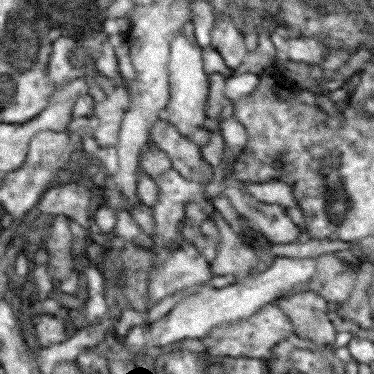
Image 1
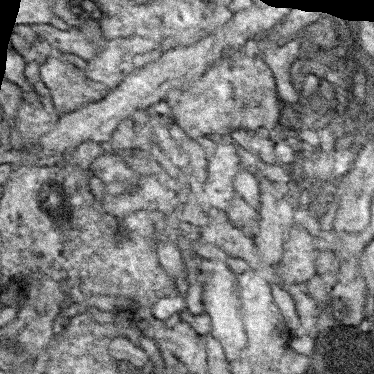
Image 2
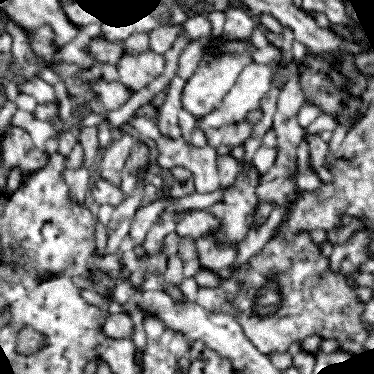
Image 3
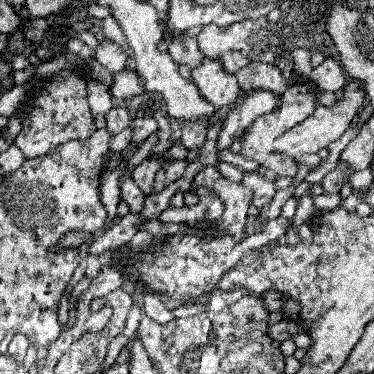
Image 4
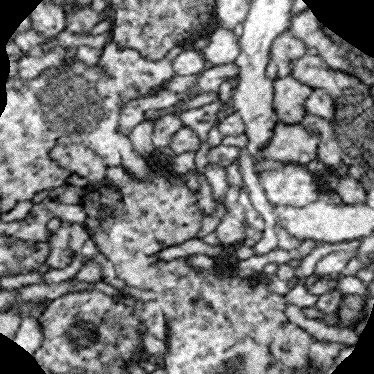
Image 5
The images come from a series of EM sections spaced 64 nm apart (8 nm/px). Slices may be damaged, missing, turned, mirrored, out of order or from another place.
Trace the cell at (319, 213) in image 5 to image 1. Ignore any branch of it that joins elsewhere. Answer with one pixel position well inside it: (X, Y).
(189, 95)

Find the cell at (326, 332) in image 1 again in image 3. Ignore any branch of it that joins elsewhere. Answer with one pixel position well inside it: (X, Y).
(165, 346)

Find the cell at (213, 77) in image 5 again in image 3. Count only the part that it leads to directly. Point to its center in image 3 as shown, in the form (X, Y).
(89, 141)

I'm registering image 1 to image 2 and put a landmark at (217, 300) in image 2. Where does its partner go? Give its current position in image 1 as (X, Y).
(193, 83)

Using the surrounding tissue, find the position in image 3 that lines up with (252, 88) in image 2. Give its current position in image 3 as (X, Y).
(32, 209)

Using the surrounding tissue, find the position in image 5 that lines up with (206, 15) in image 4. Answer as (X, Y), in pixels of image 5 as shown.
(323, 49)

